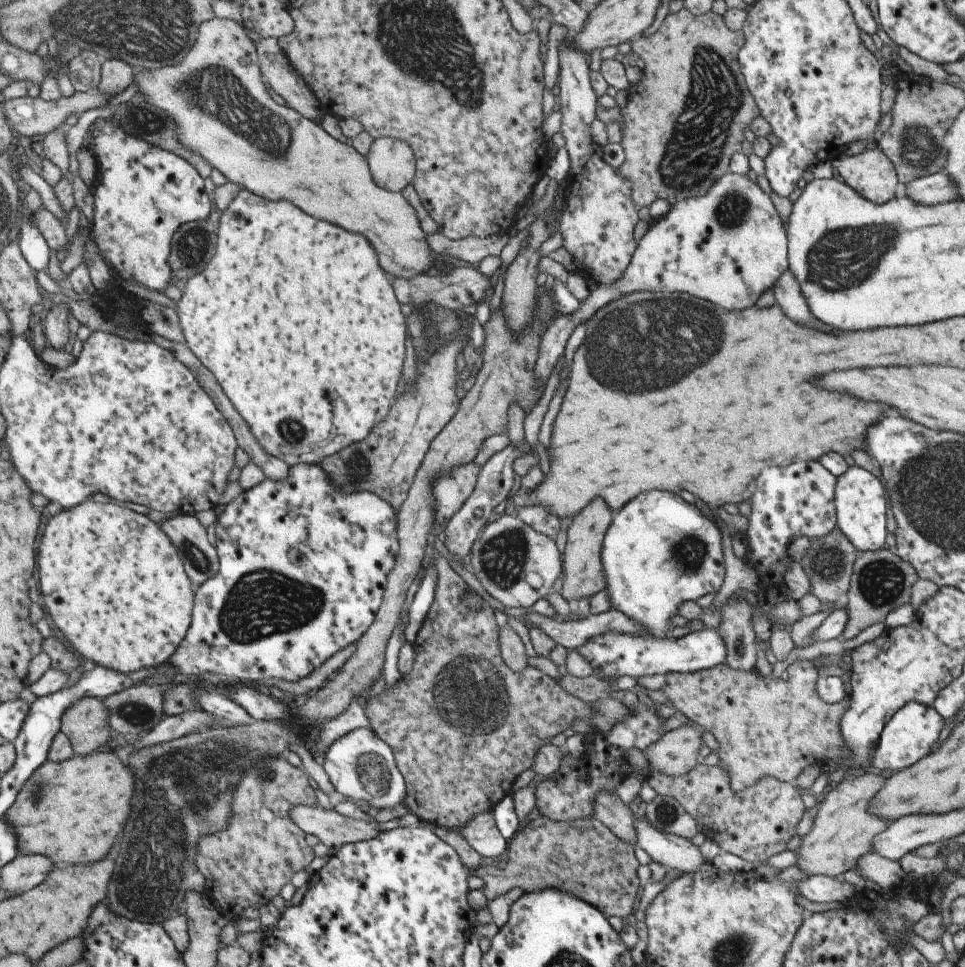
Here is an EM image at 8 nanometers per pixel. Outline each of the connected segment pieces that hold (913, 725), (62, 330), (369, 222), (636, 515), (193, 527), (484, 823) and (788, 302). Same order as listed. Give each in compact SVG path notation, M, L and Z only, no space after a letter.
M908 702L900 710L894 713L889 723L884 726L878 740L878 746L874 750L872 767L878 770L902 770L912 766L915 762L928 756L932 750L932 744L938 740L940 730L944 726L944 718L933 706L924 706L917 702Z
M68 304L53 305L41 317L42 326L48 341L48 346L64 351L69 338L68 329Z
M214 17L212 20L202 22L200 28L198 28L198 34L196 34L196 42L192 44L190 52L184 56L182 62L178 62L176 66L164 66L164 68L152 69L147 67L144 72L138 72L134 75L134 82L138 86L138 92L146 98L148 104L152 104L157 108L162 108L176 124L176 136L178 136L178 142L188 148L190 152L194 152L196 157L202 156L206 162L210 162L212 168L220 170L228 181L237 184L246 190L250 190L262 198L268 198L268 200L288 200L292 202L294 206L298 206L300 210L304 210L306 214L318 218L318 220L326 220L330 224L336 224L342 227L348 232L354 232L354 234L362 234L370 244L372 244L376 254L378 254L378 262L383 271L386 271L390 278L404 278L404 280L410 280L410 278L416 278L416 276L422 276L431 272L431 268L434 263L433 258L438 258L430 246L428 246L428 236L426 232L420 228L420 220L418 220L418 214L414 211L414 208L408 204L408 200L402 196L401 192L395 193L383 188L380 188L374 182L369 169L368 161L364 156L352 147L349 143L338 142L333 136L330 136L318 123L304 118L299 112L296 112L293 108L287 105L278 105L274 101L274 98L268 94L266 90L266 83L262 76L259 56L256 50L255 43L247 35L247 29L244 27L243 22L236 22L230 19L220 19Z
M646 492L630 500L624 508L615 512L602 542L602 570L606 576L606 592L612 609L626 614L630 620L640 622L646 632L641 636L669 636L673 628L672 616L686 600L698 600L720 590L725 579L724 547L729 543L725 528L718 528L716 518L706 518L698 508L688 506L680 496L672 492Z
M181 514L159 525L172 540L191 582L202 586L218 574L219 558L215 545L208 541L206 528L195 515Z
M494 810L476 814L459 833L482 857L497 857L507 850L508 841L496 826Z
M786 270L773 286L775 296L775 304L780 306L780 310L794 322L802 324L802 326L812 326L816 330L832 331L826 324L816 322L816 318L810 314L808 306L806 306L806 298L802 294L800 282L796 280L796 276L789 270Z

